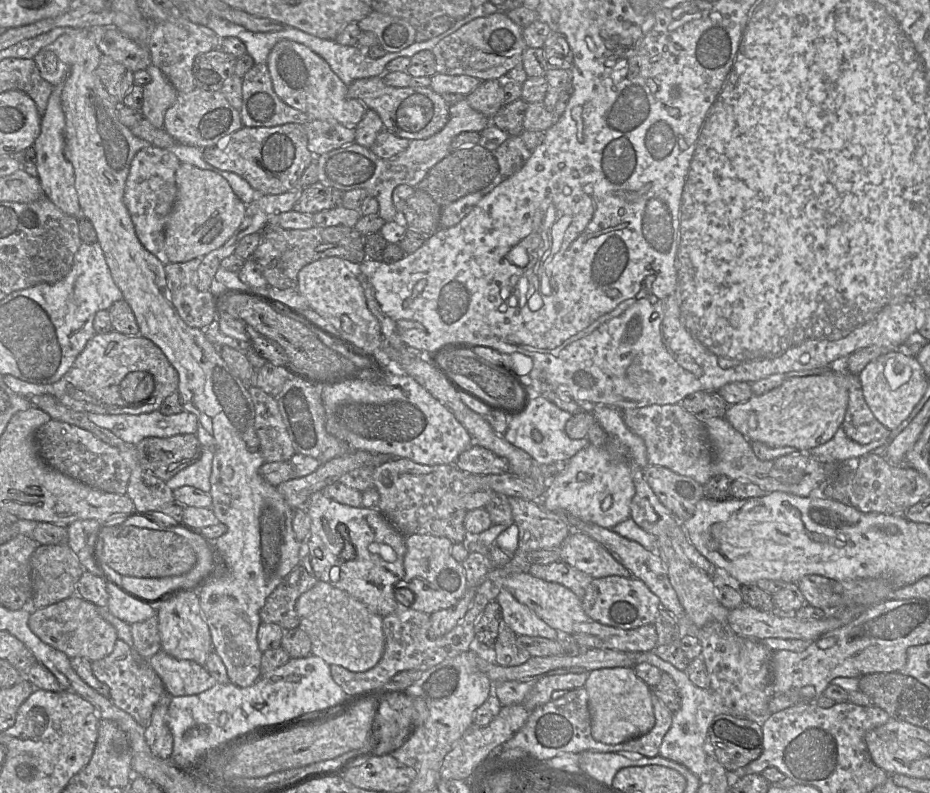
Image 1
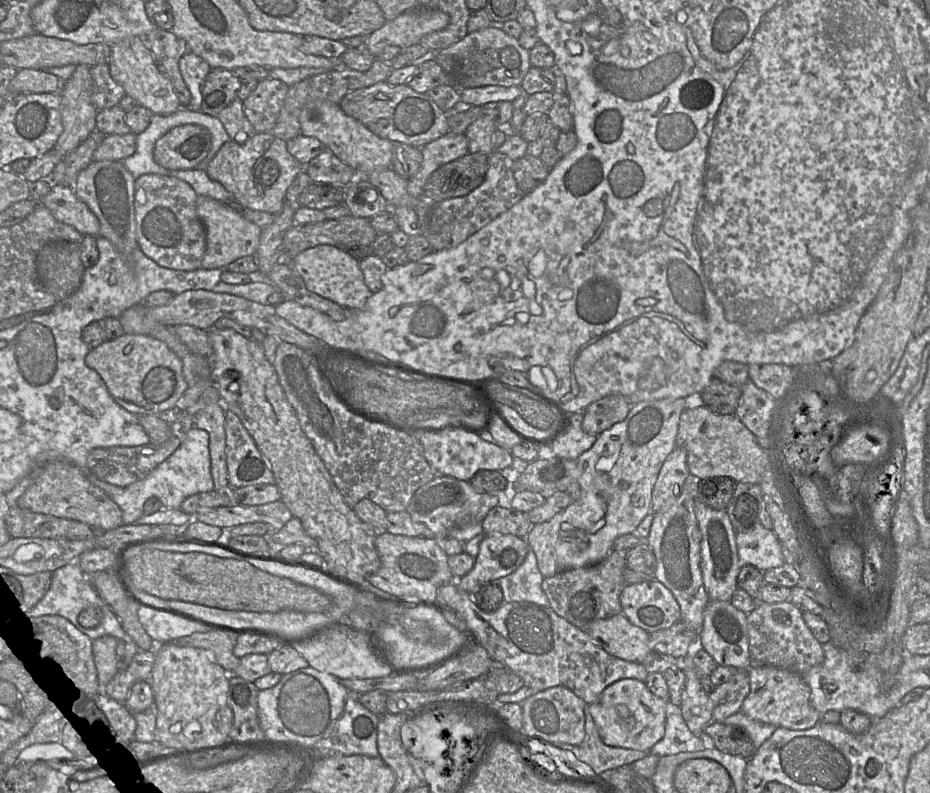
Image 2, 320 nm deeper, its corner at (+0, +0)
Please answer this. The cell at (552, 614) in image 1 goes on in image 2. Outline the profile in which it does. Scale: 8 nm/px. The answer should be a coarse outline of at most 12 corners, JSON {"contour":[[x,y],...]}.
{"contour":[[622,613],[585,632],[610,655],[642,664],[649,633]]}

